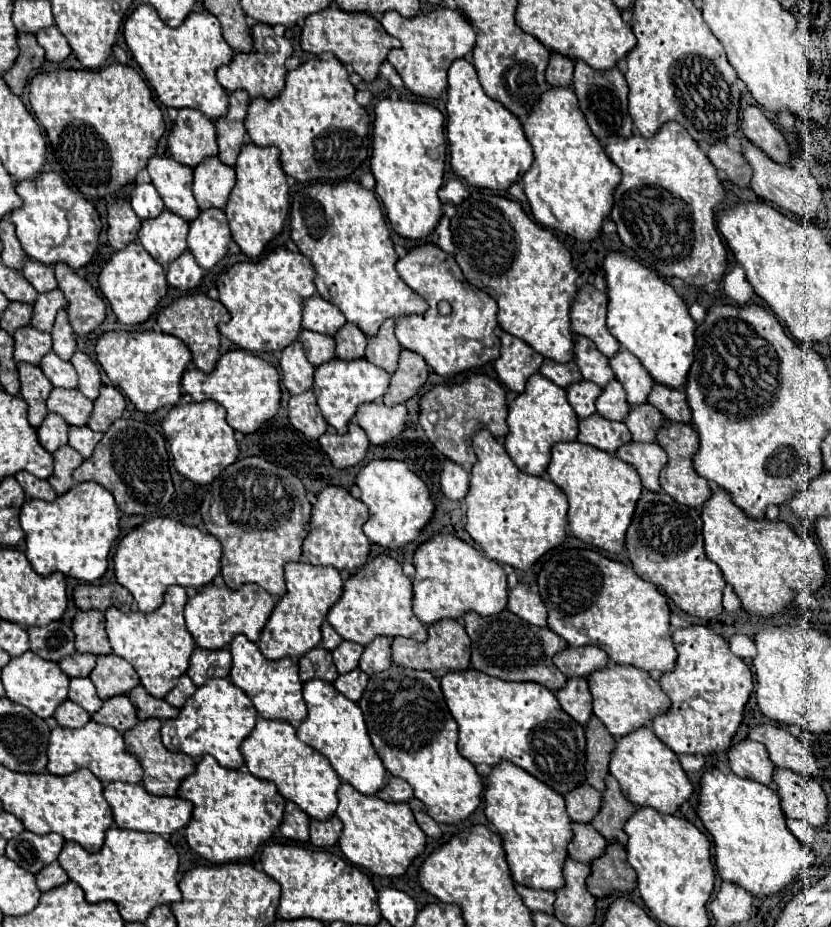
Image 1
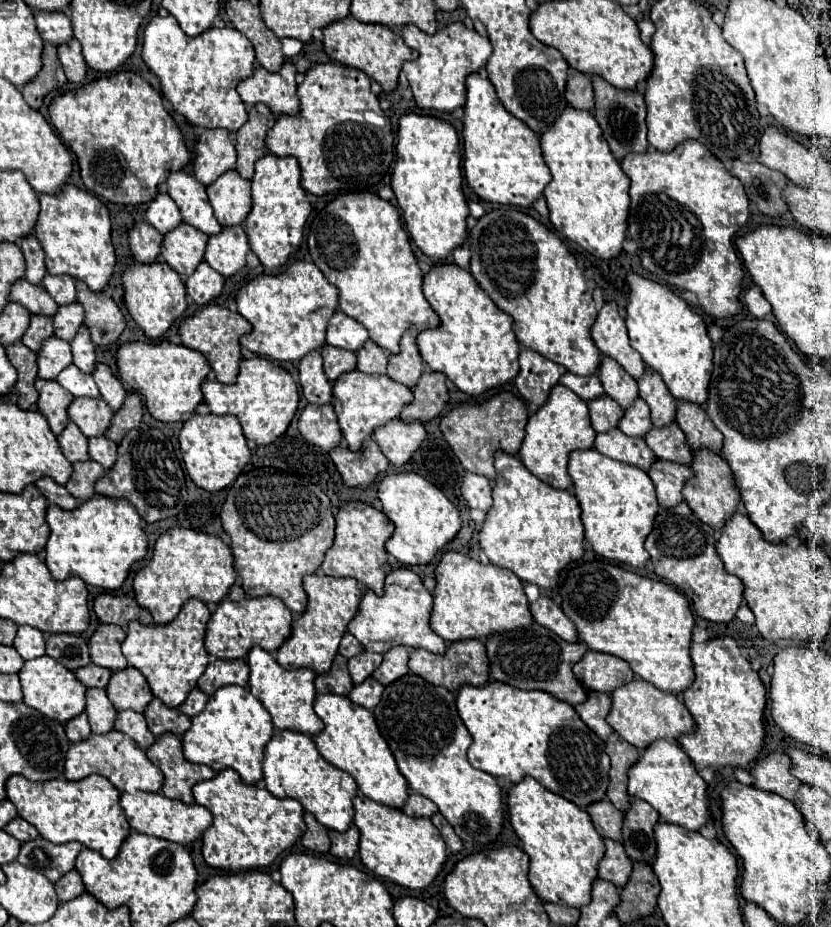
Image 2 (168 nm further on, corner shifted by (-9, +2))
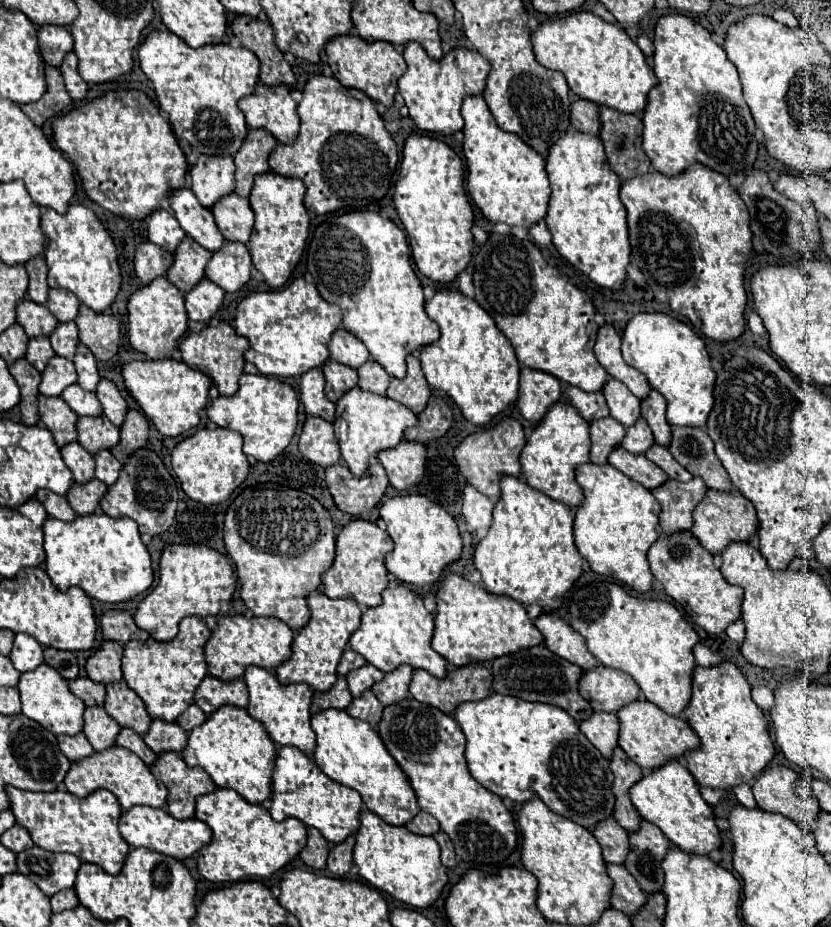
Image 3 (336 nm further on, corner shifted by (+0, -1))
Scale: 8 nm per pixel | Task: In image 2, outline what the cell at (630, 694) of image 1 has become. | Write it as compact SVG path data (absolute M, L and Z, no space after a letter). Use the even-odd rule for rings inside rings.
M635 677L633 681L615 687L611 691L611 711L607 715L607 723L629 743L633 743L637 749L645 749L655 739L677 739L677 735L683 735L687 731L695 729L695 721L677 695L661 691L653 687L651 683L645 683L645 679ZM683 707L683 713L681 713Z

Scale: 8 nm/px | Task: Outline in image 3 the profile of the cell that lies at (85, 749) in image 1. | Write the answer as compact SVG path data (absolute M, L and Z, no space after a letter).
M112 746L104 752L96 752L90 758L84 758L84 760L72 764L70 772L64 778L64 786L70 794L74 794L78 798L86 798L88 794L92 794L94 790L100 790L100 788L110 790L118 798L124 812L138 804L152 806L152 808L166 808L166 802L168 802L168 790L162 784L158 784L158 780L150 772L150 768L136 754L132 754L130 750L126 750L122 746Z

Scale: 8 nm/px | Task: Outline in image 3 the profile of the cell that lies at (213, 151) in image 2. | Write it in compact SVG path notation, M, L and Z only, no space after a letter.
M202 156L190 170L190 188L204 208L212 208L220 198L234 192L234 170L234 160L222 156Z

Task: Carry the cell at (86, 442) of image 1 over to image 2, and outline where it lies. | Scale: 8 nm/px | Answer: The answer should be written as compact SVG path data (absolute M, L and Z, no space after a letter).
M103 435L87 439L87 441L89 441L89 455L91 455L91 459L101 463L105 469L109 469L115 463L117 443L113 443L111 439L107 439Z

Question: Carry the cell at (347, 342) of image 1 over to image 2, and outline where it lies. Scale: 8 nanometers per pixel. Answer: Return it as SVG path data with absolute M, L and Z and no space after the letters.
M369 339L369 341L365 341L365 347L361 347L361 351L357 351L357 369L363 373L381 375L381 373L385 373L387 357L389 357L389 353L383 347L377 347L377 343L373 343Z

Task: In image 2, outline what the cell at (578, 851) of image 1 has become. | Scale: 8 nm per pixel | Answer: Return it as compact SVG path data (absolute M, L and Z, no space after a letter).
M603 839L603 843L605 843L605 855L601 857L601 863L597 865L597 873L601 875L601 879L607 879L615 883L617 887L623 887L631 871L631 859L627 857L619 841Z

